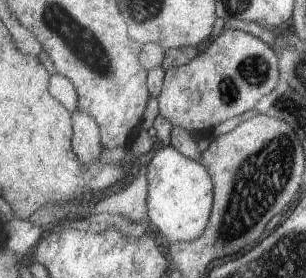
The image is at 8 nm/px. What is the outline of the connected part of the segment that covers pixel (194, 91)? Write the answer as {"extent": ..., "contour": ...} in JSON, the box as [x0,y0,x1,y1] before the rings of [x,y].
{"extent":[158,29,281,133],"contour":[[[225,29],[205,52],[187,65],[169,68],[158,97],[160,114],[173,127],[210,133],[225,120],[251,110],[279,86],[281,78],[279,56],[274,47],[248,32]]]}

